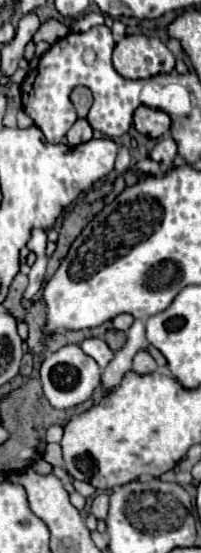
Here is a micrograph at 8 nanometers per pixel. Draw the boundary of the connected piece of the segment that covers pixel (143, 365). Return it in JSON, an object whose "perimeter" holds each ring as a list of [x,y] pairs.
{"perimeter":[[[142,349],[142,351],[138,351],[138,353],[136,353],[136,357],[134,357],[132,371],[136,371],[138,375],[154,373],[154,371],[156,371],[156,361],[150,357],[150,353],[146,353],[146,351]]]}

